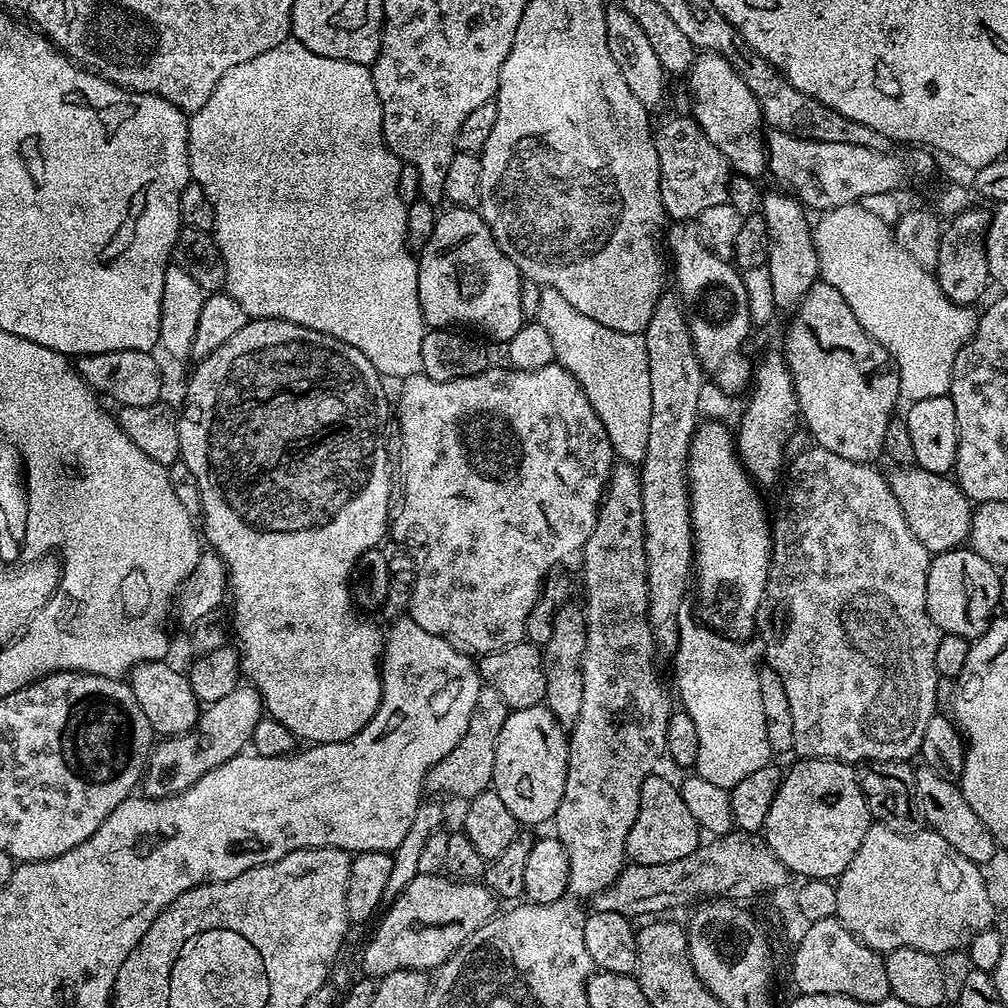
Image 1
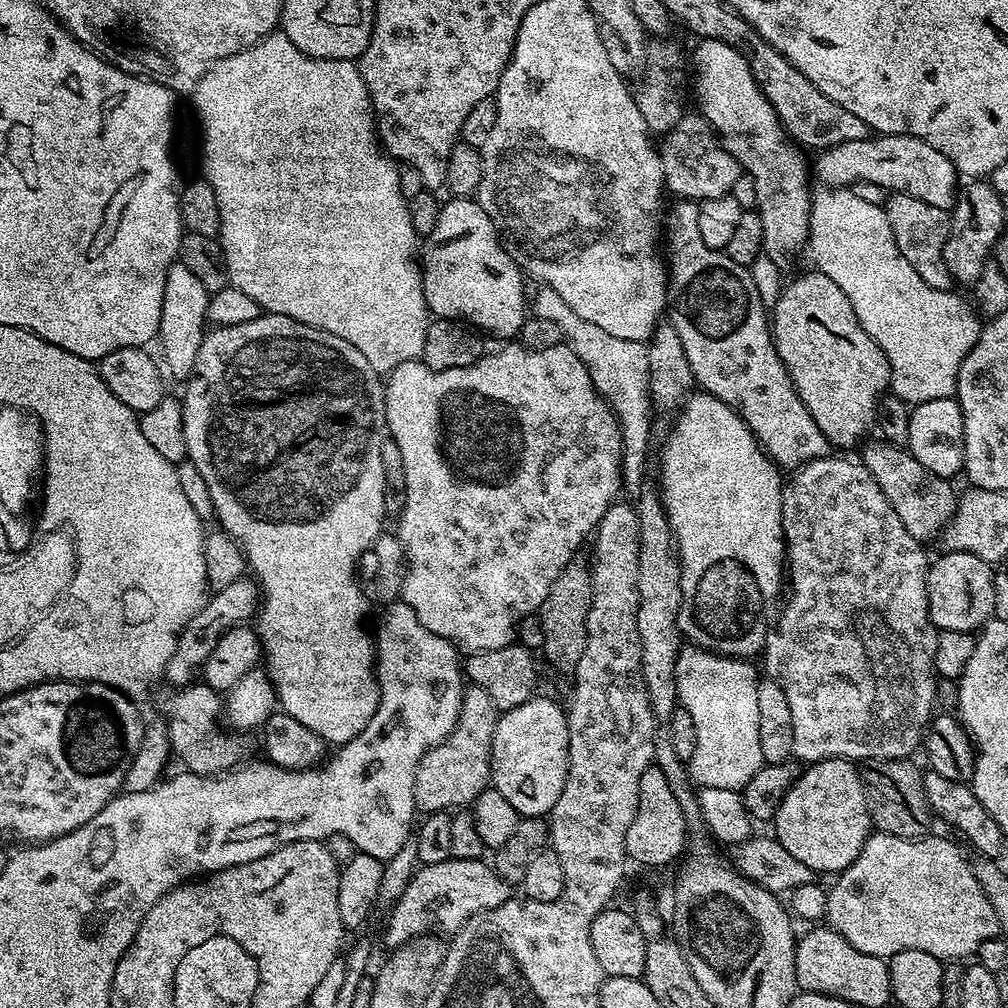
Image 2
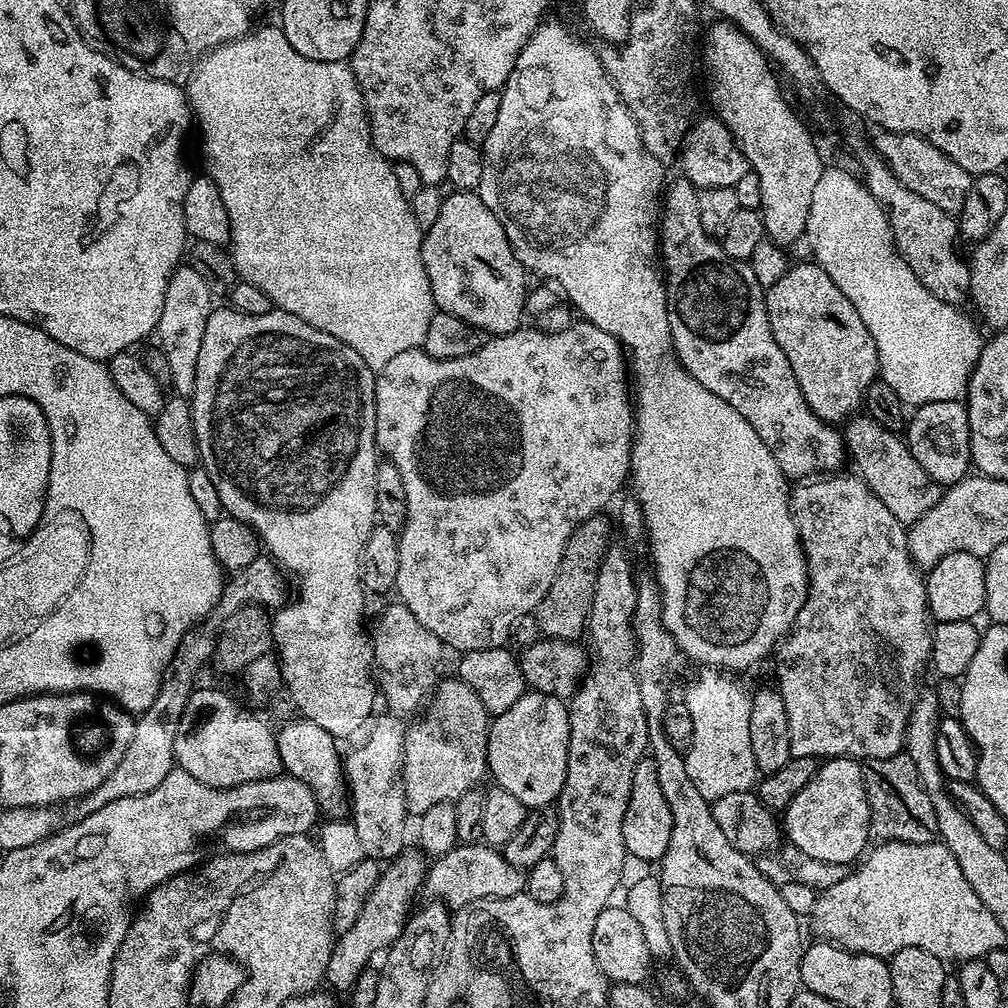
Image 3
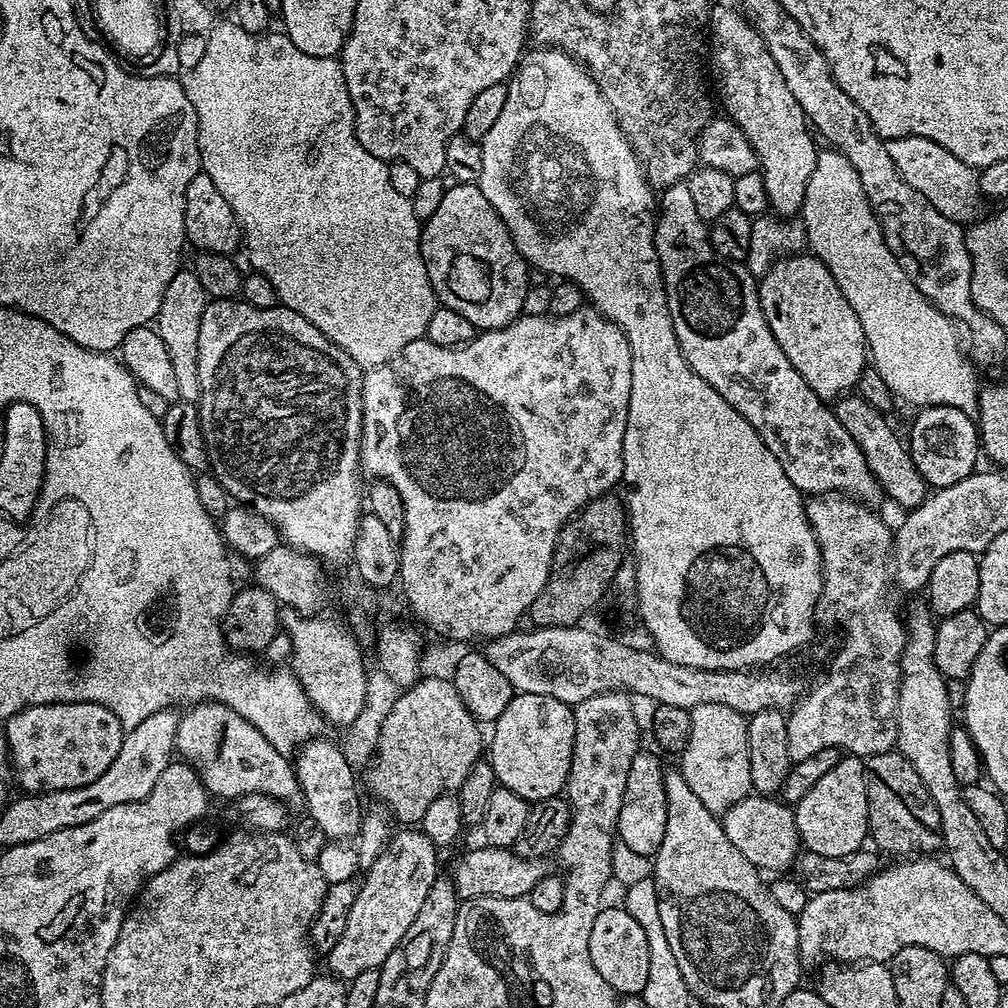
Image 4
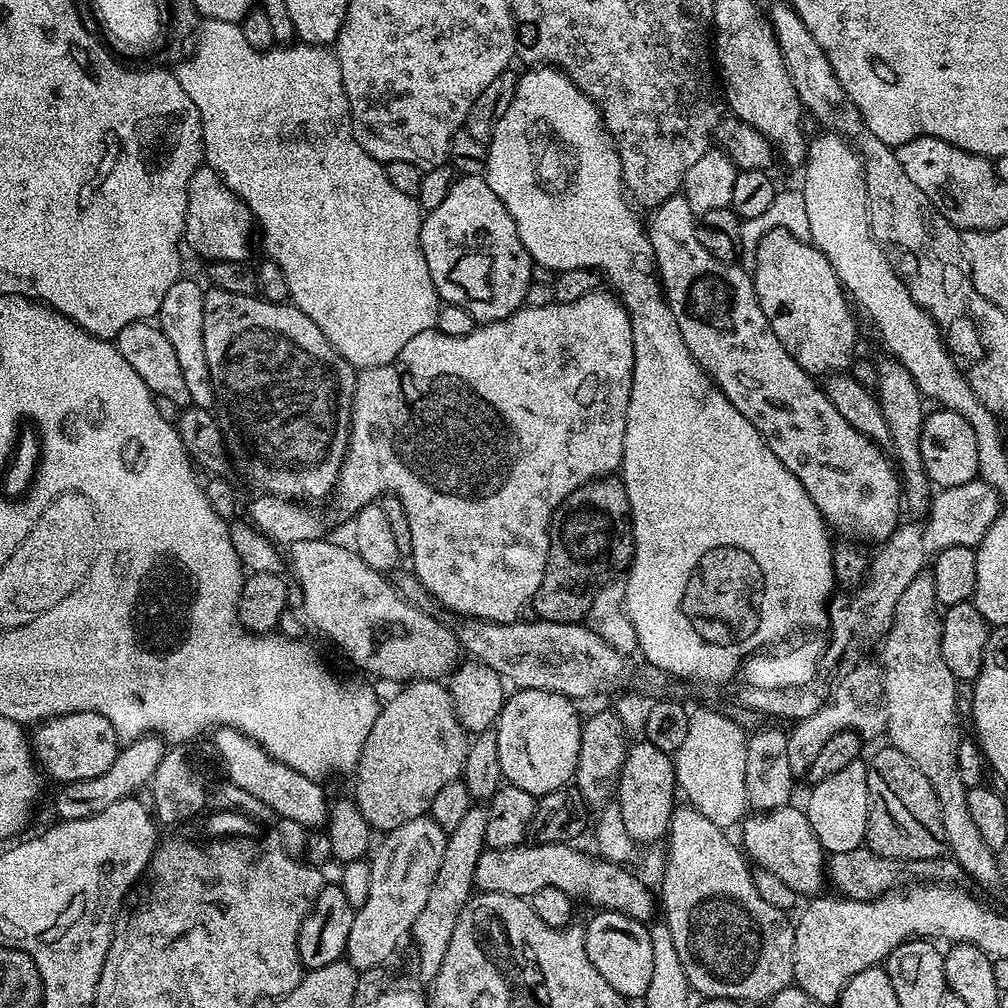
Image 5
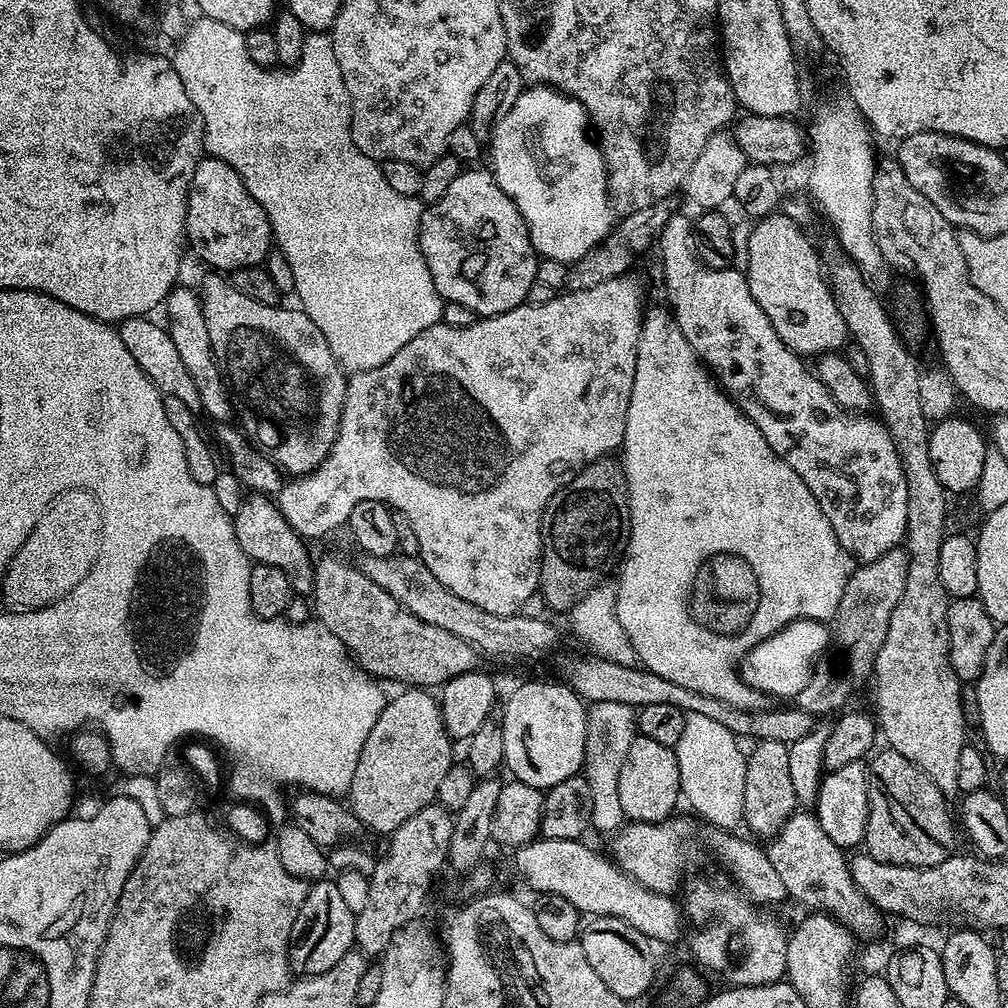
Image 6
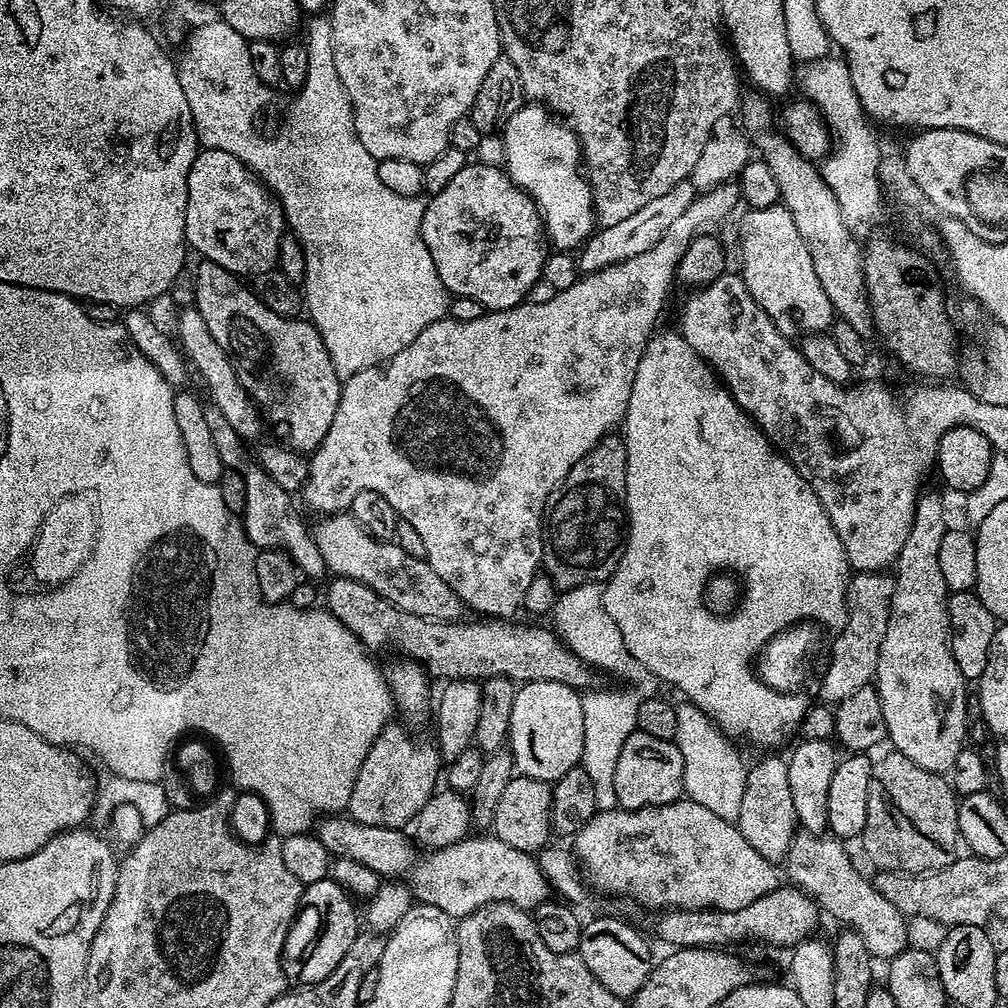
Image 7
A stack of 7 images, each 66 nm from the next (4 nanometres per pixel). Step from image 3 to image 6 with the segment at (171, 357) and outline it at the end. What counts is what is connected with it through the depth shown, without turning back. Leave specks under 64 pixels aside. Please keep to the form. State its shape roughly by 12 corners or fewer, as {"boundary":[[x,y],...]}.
{"boundary":[[177,286],[162,312],[203,413],[234,408],[199,295]]}

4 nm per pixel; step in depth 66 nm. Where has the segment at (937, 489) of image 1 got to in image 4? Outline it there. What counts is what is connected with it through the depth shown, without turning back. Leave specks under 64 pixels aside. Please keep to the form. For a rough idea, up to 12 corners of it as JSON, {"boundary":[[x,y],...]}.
{"boundary":[[857,394],[835,401],[879,491],[903,510],[930,485],[889,417]]}

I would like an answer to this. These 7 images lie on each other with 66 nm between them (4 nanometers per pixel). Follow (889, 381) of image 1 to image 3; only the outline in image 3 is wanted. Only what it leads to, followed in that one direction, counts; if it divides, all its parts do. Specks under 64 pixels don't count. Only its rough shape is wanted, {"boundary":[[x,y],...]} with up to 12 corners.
{"boundary":[[815,262],[767,285],[804,401],[836,426],[878,380],[874,338]]}

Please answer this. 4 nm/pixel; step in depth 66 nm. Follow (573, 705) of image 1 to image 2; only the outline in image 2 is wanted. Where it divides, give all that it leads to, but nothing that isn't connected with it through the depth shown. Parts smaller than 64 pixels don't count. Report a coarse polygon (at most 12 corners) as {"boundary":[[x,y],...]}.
{"boundary":[[580,558],[538,609],[544,656],[575,673],[586,650],[592,570]]}

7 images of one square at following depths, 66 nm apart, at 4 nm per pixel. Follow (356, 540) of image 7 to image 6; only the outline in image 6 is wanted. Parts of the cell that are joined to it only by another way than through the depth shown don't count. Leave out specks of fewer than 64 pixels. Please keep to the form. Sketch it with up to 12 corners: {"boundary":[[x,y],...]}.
{"boundary":[[415,555],[364,556],[371,580],[414,618],[481,657],[540,660],[546,621],[486,614]]}

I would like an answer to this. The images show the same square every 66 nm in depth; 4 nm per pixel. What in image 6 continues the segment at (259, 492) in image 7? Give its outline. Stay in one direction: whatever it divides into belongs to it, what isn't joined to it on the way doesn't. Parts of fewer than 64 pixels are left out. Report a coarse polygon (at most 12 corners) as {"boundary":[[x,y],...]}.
{"boundary":[[267,495],[245,497],[233,517],[253,563],[274,565],[293,593],[315,593],[309,545]]}

